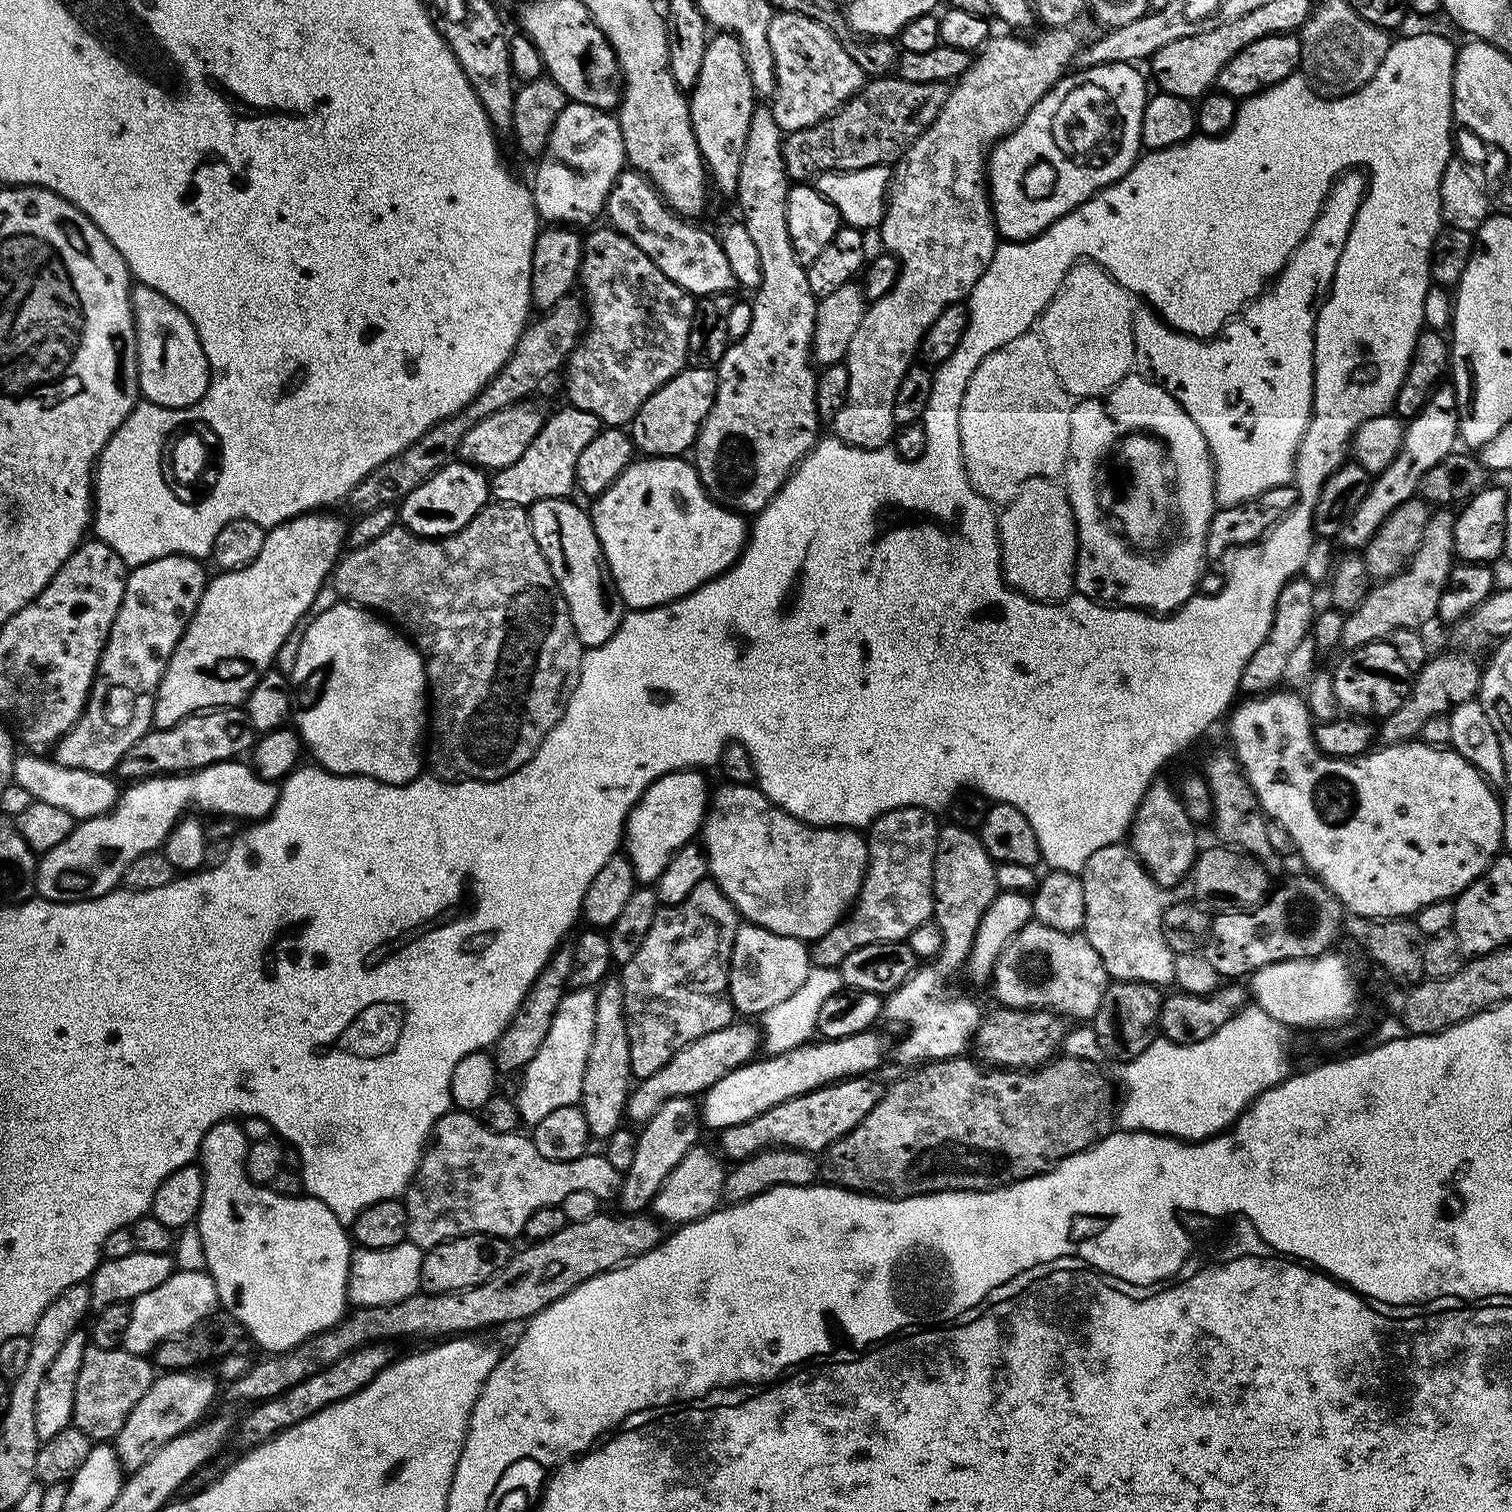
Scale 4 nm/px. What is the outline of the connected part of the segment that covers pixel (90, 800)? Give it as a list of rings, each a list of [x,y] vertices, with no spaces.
[[[20,754],[12,764],[12,780],[25,790],[30,790],[33,800],[50,802],[58,810],[66,810],[77,821],[89,820],[106,814],[116,805],[121,789],[116,788],[111,775],[90,770],[67,768],[57,764],[55,759],[45,758],[40,754]]]

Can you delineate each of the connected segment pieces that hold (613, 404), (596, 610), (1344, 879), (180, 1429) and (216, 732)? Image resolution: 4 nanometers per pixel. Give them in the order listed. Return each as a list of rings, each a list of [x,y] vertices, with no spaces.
[[[611,226],[603,227],[597,232],[587,233],[584,236],[578,288],[582,293],[583,303],[586,305],[586,327],[581,335],[580,343],[574,346],[574,350],[568,356],[562,377],[564,376],[564,388],[568,391],[567,403],[571,407],[586,410],[586,414],[594,414],[594,418],[598,418],[601,425],[604,426],[628,426],[631,425],[634,414],[638,414],[642,402],[646,402],[646,398],[650,398],[650,394],[654,394],[654,390],[658,390],[666,382],[670,382],[670,378],[674,378],[674,374],[681,372],[688,364],[688,335],[692,315],[696,309],[696,300],[670,278],[666,278],[666,274],[662,274],[662,270],[658,270],[658,266],[654,266],[654,262],[650,262],[650,258],[646,258],[646,254],[642,254],[642,250],[638,250],[638,246],[634,246],[634,242],[630,238],[626,238]]]
[[[546,498],[534,502],[528,508],[530,530],[534,530],[534,542],[538,542],[538,550],[542,550],[556,585],[564,595],[574,622],[574,634],[578,634],[585,649],[597,648],[618,630],[626,615],[626,605],[608,572],[591,515],[585,509],[583,512],[574,501],[572,498]]]
[[[1273,690],[1241,699],[1231,709],[1227,720],[1228,736],[1232,739],[1231,751],[1236,761],[1240,763],[1244,776],[1250,782],[1265,816],[1269,820],[1276,820],[1282,826],[1286,826],[1290,838],[1294,838],[1294,846],[1299,859],[1304,859],[1304,864],[1308,867],[1305,869],[1317,880],[1321,880],[1340,899],[1341,904],[1351,915],[1353,912],[1353,917],[1366,920],[1415,917],[1416,912],[1422,910],[1422,906],[1430,906],[1430,902],[1452,900],[1459,896],[1487,870],[1489,864],[1501,851],[1504,839],[1504,809],[1501,797],[1497,793],[1495,796],[1492,793],[1495,792],[1493,785],[1485,780],[1484,775],[1477,768],[1470,766],[1466,758],[1452,751],[1451,747],[1435,748],[1429,744],[1422,744],[1419,739],[1415,738],[1405,743],[1386,744],[1375,750],[1369,750],[1362,756],[1351,756],[1349,760],[1336,760],[1332,756],[1324,756],[1317,750],[1316,741],[1312,739],[1314,724],[1308,715],[1305,697],[1293,690]]]
[[[185,1370],[183,1372],[164,1372],[153,1379],[150,1390],[142,1394],[138,1406],[130,1410],[130,1418],[122,1422],[114,1441],[116,1456],[121,1469],[133,1472],[141,1468],[152,1457],[154,1450],[170,1438],[182,1434],[187,1428],[193,1428],[209,1415],[208,1407],[216,1396],[218,1380],[208,1370]]]
[[[225,706],[222,708],[210,708],[193,712],[192,715],[174,722],[174,726],[165,728],[153,727],[145,736],[138,738],[134,746],[130,746],[128,755],[120,761],[119,775],[125,776],[125,781],[149,780],[151,776],[167,776],[169,774],[183,774],[196,772],[199,768],[205,768],[211,764],[220,764],[224,760],[236,760],[243,754],[251,753],[256,745],[258,734],[254,726],[250,726],[248,713],[240,706]]]

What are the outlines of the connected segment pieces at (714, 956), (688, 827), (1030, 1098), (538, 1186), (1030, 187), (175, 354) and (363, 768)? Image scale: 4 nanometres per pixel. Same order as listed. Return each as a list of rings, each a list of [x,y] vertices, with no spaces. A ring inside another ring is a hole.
[[[711,878],[698,882],[698,886],[694,886],[682,902],[657,911],[638,954],[634,954],[634,958],[630,958],[630,962],[626,962],[618,973],[624,991],[626,1034],[630,1038],[630,1070],[637,1081],[650,1078],[650,1074],[662,1070],[662,1066],[666,1066],[666,1062],[670,1062],[682,1046],[694,1042],[694,1038],[714,1034],[714,1030],[722,1030],[733,1023],[734,1009],[728,996],[728,967],[736,931],[741,923],[740,913]]]
[[[700,770],[667,772],[655,780],[629,810],[628,821],[624,824],[622,852],[632,864],[641,885],[655,885],[662,870],[666,870],[666,862],[670,862],[676,851],[695,837],[692,836],[695,832],[697,835],[701,831],[710,803],[710,787],[704,781],[704,774]]]
[[[967,1055],[954,1056],[951,1060],[933,1060],[913,1067],[909,1076],[896,1080],[880,1094],[878,1106],[842,1138],[838,1138],[824,1149],[819,1157],[820,1176],[835,1188],[849,1188],[852,1192],[866,1192],[874,1196],[925,1196],[931,1192],[988,1192],[991,1188],[1003,1188],[1015,1180],[1025,1180],[1048,1171],[1068,1156],[1085,1152],[1093,1144],[1099,1144],[1113,1131],[1118,1120],[1118,1096],[1112,1093],[1108,1076],[1099,1068],[1096,1060],[1085,1060],[1083,1056],[1057,1055],[1046,1064],[1031,1070],[985,1070],[979,1063],[971,1064]]]
[[[449,1110],[442,1118],[438,1118],[438,1122],[432,1128],[432,1135],[421,1155],[420,1165],[416,1167],[416,1174],[413,1180],[408,1184],[402,1193],[404,1201],[404,1209],[406,1210],[406,1218],[408,1219],[408,1239],[407,1243],[417,1244],[419,1248],[425,1250],[433,1248],[441,1244],[443,1240],[450,1240],[454,1236],[469,1236],[475,1232],[481,1232],[487,1236],[502,1236],[505,1238],[519,1237],[523,1233],[526,1226],[526,1218],[530,1218],[530,1214],[534,1214],[534,1210],[542,1210],[542,1206],[554,1206],[560,1204],[564,1199],[576,1193],[578,1190],[586,1190],[586,1194],[594,1194],[594,1198],[598,1198],[602,1202],[608,1200],[615,1201],[620,1194],[620,1182],[622,1173],[614,1170],[614,1166],[610,1166],[610,1162],[606,1162],[603,1154],[585,1154],[574,1158],[570,1162],[554,1162],[544,1155],[538,1154],[538,1146],[534,1146],[534,1142],[527,1135],[520,1136],[519,1131],[515,1132],[495,1132],[490,1130],[483,1122],[479,1115],[471,1112],[461,1112],[459,1110]]]
[[[1096,64],[1093,68],[1084,68],[1080,72],[1069,71],[1061,75],[1060,81],[1024,116],[1024,120],[1007,136],[995,141],[990,149],[990,159],[987,161],[986,187],[992,205],[992,215],[1001,237],[1012,242],[1023,242],[1031,237],[1039,236],[1061,216],[1071,212],[1073,208],[1080,207],[1086,200],[1091,200],[1097,192],[1105,189],[1110,184],[1121,180],[1131,170],[1142,152],[1140,131],[1142,130],[1142,114],[1146,103],[1144,92],[1144,76],[1139,72],[1139,67],[1132,64]]]
[[[137,283],[132,289],[132,317],[136,323],[136,361],[140,369],[140,395],[147,403],[163,408],[189,408],[206,394],[212,375],[206,350],[194,330],[194,322],[170,298],[150,286]]]
[[[335,603],[330,605],[325,612],[318,613],[317,611],[307,621],[308,629],[305,630],[304,637],[296,648],[296,661],[292,664],[292,672],[290,671],[290,716],[293,721],[296,719],[294,727],[300,734],[303,747],[307,751],[308,748],[312,751],[312,756],[316,759],[313,761],[319,767],[325,768],[327,772],[335,772],[338,776],[369,776],[371,780],[381,780],[383,784],[408,784],[411,780],[417,779],[422,772],[420,764],[422,768],[422,741],[426,736],[426,689],[428,686],[428,677],[424,674],[424,657],[415,643],[407,635],[397,631],[387,619],[360,607],[359,604]]]

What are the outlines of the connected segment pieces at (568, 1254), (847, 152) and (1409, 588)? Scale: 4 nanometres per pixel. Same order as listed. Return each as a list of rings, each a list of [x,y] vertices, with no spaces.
[[[597,1214],[594,1218],[586,1218],[586,1222],[567,1224],[554,1238],[546,1238],[529,1243],[515,1253],[508,1264],[497,1276],[491,1276],[473,1288],[464,1288],[461,1292],[443,1292],[437,1296],[417,1294],[406,1298],[397,1304],[388,1306],[374,1306],[373,1308],[353,1307],[340,1323],[327,1328],[325,1332],[315,1332],[298,1346],[285,1352],[274,1352],[265,1355],[265,1360],[253,1363],[242,1374],[242,1378],[231,1381],[227,1385],[228,1396],[232,1400],[272,1400],[283,1392],[290,1391],[298,1382],[318,1374],[326,1366],[338,1362],[346,1354],[358,1350],[364,1344],[377,1342],[397,1342],[403,1336],[440,1336],[436,1338],[452,1338],[457,1334],[476,1334],[479,1328],[488,1328],[491,1324],[508,1324],[511,1320],[527,1321],[538,1315],[543,1308],[549,1308],[554,1301],[562,1298],[567,1292],[573,1292],[582,1282],[594,1278],[600,1272],[608,1272],[612,1268],[619,1268],[629,1260],[646,1254],[651,1248],[657,1248],[662,1239],[661,1225],[648,1214],[619,1214],[620,1216],[604,1216]]]
[[[896,74],[869,79],[833,116],[785,135],[784,161],[789,177],[808,182],[822,172],[857,172],[879,164],[895,165],[934,122],[949,91],[947,83],[906,82]]]
[[[1448,510],[1436,511],[1428,517],[1424,541],[1420,543],[1418,550],[1410,557],[1402,571],[1388,580],[1373,583],[1358,607],[1345,615],[1339,643],[1344,652],[1353,652],[1367,644],[1383,641],[1396,628],[1420,630],[1425,627],[1423,624],[1436,620],[1438,598],[1442,598],[1442,590],[1446,590],[1446,582],[1450,578],[1450,570],[1454,563],[1453,513]]]

